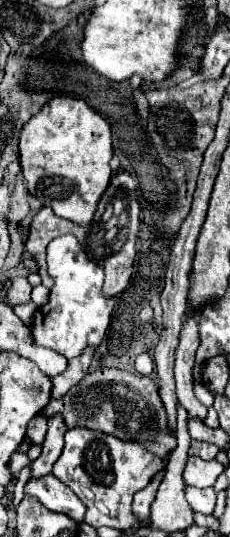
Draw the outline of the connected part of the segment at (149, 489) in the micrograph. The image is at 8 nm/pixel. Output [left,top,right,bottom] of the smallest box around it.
[132,471,164,519]

